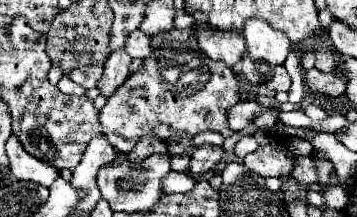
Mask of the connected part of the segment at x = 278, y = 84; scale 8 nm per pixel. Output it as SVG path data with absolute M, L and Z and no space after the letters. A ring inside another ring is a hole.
M282 65L276 69L276 75L272 77L272 81L266 83L266 87L270 91L290 91L290 77Z

